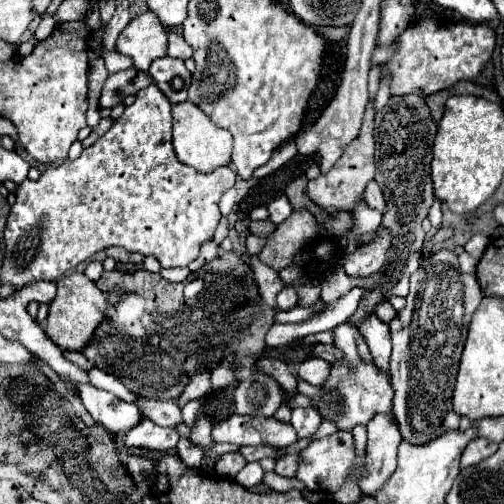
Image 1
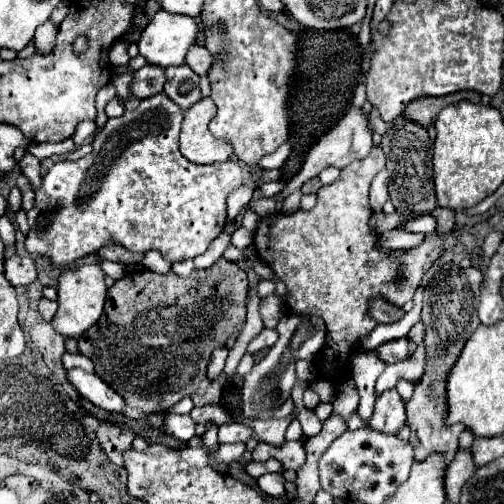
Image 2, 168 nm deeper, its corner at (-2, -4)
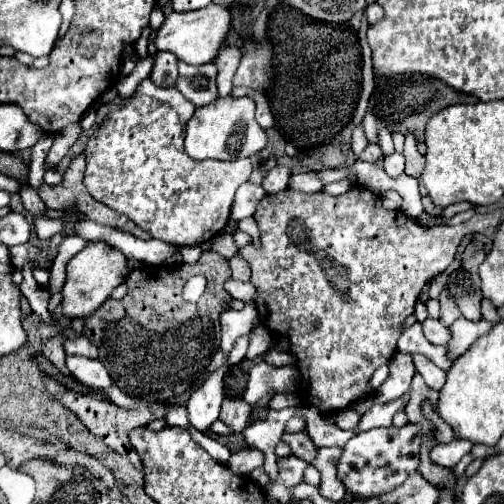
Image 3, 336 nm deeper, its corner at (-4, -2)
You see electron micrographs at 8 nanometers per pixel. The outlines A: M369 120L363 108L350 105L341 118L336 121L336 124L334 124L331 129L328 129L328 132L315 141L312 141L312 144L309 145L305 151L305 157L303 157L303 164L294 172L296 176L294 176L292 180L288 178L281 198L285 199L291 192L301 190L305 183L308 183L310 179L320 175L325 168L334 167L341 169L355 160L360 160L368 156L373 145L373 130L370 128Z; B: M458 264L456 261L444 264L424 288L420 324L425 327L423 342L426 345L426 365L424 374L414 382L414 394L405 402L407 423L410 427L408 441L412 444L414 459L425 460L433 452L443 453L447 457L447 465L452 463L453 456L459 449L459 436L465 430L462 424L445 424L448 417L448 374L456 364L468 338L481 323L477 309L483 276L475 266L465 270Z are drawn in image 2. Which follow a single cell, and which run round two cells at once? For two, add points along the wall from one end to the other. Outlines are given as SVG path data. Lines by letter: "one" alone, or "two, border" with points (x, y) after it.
A: one
B: one

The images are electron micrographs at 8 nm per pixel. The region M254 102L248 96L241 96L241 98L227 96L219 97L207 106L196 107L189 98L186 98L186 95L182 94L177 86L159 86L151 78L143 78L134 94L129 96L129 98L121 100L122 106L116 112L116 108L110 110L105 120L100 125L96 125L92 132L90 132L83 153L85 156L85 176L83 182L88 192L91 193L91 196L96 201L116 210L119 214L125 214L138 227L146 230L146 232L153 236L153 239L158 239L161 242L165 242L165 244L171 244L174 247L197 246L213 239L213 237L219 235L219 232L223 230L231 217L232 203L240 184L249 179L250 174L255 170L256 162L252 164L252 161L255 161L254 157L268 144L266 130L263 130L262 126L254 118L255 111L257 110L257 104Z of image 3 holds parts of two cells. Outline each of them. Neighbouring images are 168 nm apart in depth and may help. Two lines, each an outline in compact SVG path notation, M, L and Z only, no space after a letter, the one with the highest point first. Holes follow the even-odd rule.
M143 78L129 98L121 100L118 110L112 109L100 125L96 125L87 139L84 184L91 196L119 214L131 218L153 239L174 247L197 246L213 239L231 217L234 197L242 182L255 170L254 158L238 160L196 160L186 153L185 130L196 106L177 86L159 86L151 78Z
M219 97L207 106L197 107L185 130L185 150L196 160L238 160L254 158L268 144L266 130L256 122L257 104L251 97Z

